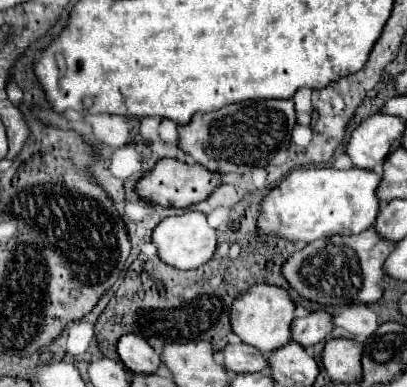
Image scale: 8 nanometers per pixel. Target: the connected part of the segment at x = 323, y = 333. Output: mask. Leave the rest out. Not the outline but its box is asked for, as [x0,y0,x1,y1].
[293,310,333,348]

